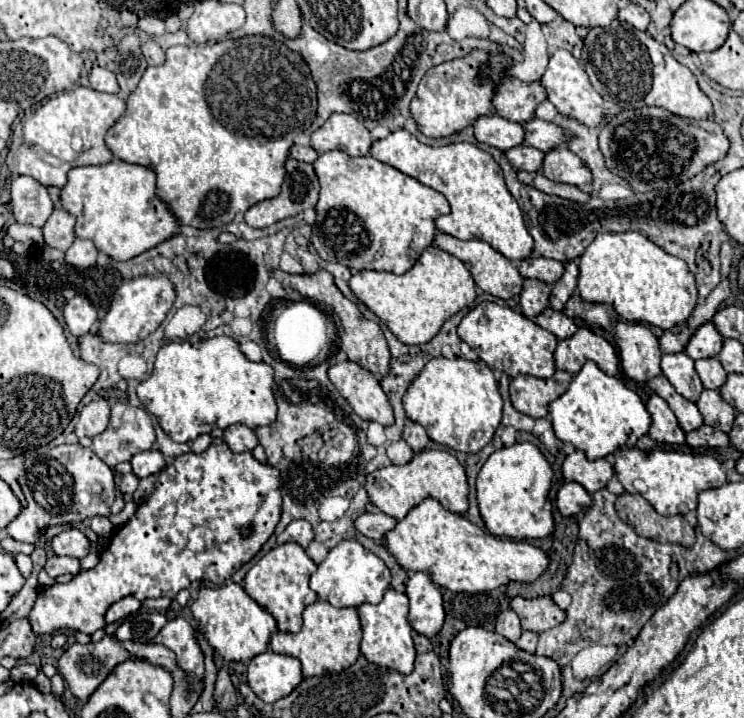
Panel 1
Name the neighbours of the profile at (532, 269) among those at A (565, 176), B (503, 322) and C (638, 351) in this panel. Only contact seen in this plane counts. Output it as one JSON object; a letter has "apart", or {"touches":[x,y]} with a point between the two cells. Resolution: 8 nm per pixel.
{"A":"apart","B":"apart","C":"apart"}

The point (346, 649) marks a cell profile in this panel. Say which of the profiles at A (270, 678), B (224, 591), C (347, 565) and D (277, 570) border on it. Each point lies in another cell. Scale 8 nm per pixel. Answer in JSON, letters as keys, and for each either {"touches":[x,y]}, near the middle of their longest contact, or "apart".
{"A":{"touches":[289,655]},"B":{"touches":[269,639]},"C":{"touches":[336,605]},"D":{"touches":[302,620]}}

